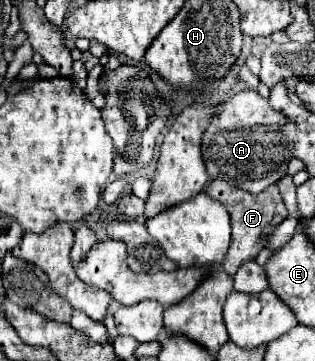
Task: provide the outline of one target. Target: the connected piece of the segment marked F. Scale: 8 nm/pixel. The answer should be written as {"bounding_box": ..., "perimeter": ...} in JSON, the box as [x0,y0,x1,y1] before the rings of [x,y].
{"bounding_box":[204,179,288,275],"perimeter":[[[216,179],[210,185],[206,185],[204,193],[210,195],[214,201],[224,203],[224,207],[228,209],[230,219],[232,219],[232,243],[230,243],[230,249],[228,249],[226,259],[222,263],[222,267],[224,267],[224,271],[228,275],[234,275],[244,261],[256,259],[256,255],[266,247],[268,235],[272,233],[272,229],[276,225],[280,225],[288,217],[288,211],[286,211],[284,203],[282,203],[278,187],[268,187],[266,191],[262,191],[258,195],[252,195],[248,191],[232,187],[230,183],[226,183],[222,179]]]}

